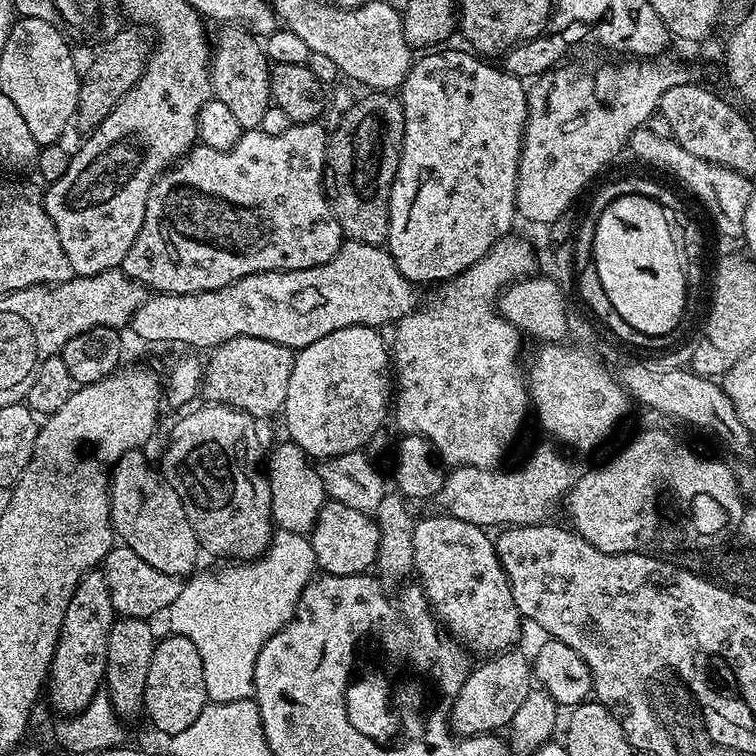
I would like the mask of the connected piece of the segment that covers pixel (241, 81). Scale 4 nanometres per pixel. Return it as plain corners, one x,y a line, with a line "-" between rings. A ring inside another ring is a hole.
224,26
221,29
211,45
213,97
234,113
241,130
259,129
266,110
273,107
270,90
272,70
268,55
264,53
263,43
248,29
239,26

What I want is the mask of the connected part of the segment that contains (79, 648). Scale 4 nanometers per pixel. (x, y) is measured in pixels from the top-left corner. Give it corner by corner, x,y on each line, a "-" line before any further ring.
103,571
85,573
70,598
70,606
66,606
66,618
62,618
52,670
46,681
46,700
48,696
49,702
60,714
80,713
99,693
108,657
109,632
115,619
116,613

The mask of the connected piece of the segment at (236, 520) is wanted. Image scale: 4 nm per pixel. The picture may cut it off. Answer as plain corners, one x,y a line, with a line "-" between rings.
208,402
205,405
205,408
188,410
193,412
185,411
185,416
173,426
164,448
164,461
159,461
158,467
164,479
174,486
178,498
182,498
182,510
186,510
186,518
190,518
190,526
194,526
196,541
207,555
209,552
212,556
233,556
231,559
236,562
254,561
267,550
274,531
271,487
262,467
262,456
260,460
257,421
228,404

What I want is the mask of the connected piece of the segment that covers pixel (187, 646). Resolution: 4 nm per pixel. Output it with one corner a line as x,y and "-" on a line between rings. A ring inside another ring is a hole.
173,634
157,639
154,658
150,658
150,674
146,674
146,694
144,695
144,712
148,720
160,732
165,732
165,737
172,737
174,734
182,734
186,726
191,726
194,718
202,714
205,704
209,703
206,692
205,675
201,655
197,647
189,638

